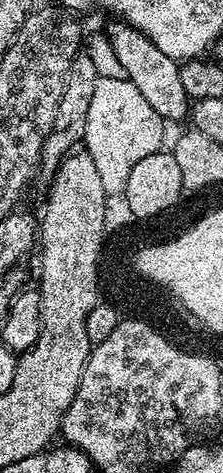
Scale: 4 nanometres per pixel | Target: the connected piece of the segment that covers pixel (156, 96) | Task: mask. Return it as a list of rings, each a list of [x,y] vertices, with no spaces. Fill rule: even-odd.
[[[115,21],[111,28],[106,28],[106,34],[111,39],[113,52],[117,55],[118,61],[130,83],[137,85],[141,97],[149,101],[153,113],[157,113],[165,121],[171,119],[186,120],[189,115],[189,100],[185,89],[181,86],[181,75],[179,73],[179,63],[173,57],[165,57],[145,33],[133,29],[129,24],[122,21]]]

